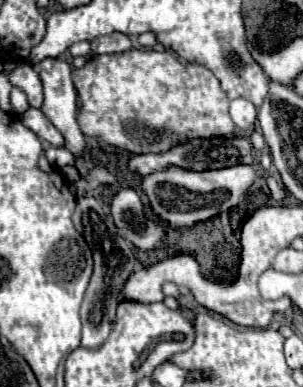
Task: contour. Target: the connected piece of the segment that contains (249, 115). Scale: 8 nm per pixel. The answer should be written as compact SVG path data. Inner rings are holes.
M234 99L230 101L230 117L240 131L248 131L256 123L256 107L250 101Z

